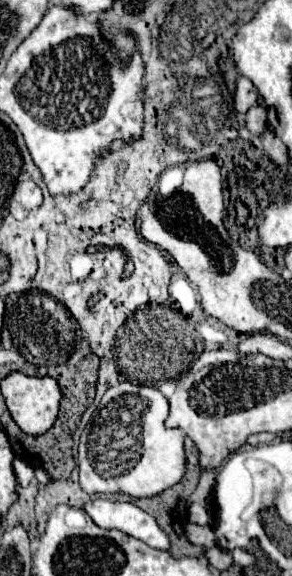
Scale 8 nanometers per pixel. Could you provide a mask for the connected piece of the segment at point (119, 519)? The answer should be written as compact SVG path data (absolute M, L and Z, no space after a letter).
M97 498L85 504L85 512L101 528L117 528L152 548L165 551L170 549L169 539L155 519L133 502L111 502L107 498Z

